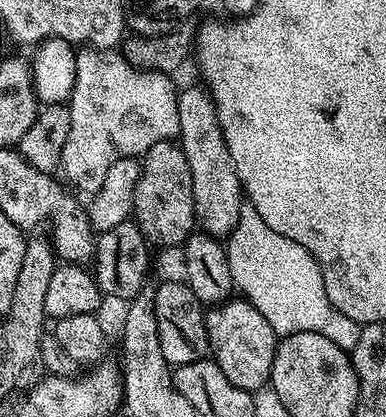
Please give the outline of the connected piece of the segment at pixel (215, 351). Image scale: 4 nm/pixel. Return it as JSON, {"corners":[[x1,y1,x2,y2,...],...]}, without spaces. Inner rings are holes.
{"corners":[[228,299,205,313,207,324,207,348,210,360,225,373,225,379,233,383,233,387,241,387,248,391,256,391,271,380,273,355,277,344,277,334,269,323,265,323,265,315,257,311,245,299]]}

